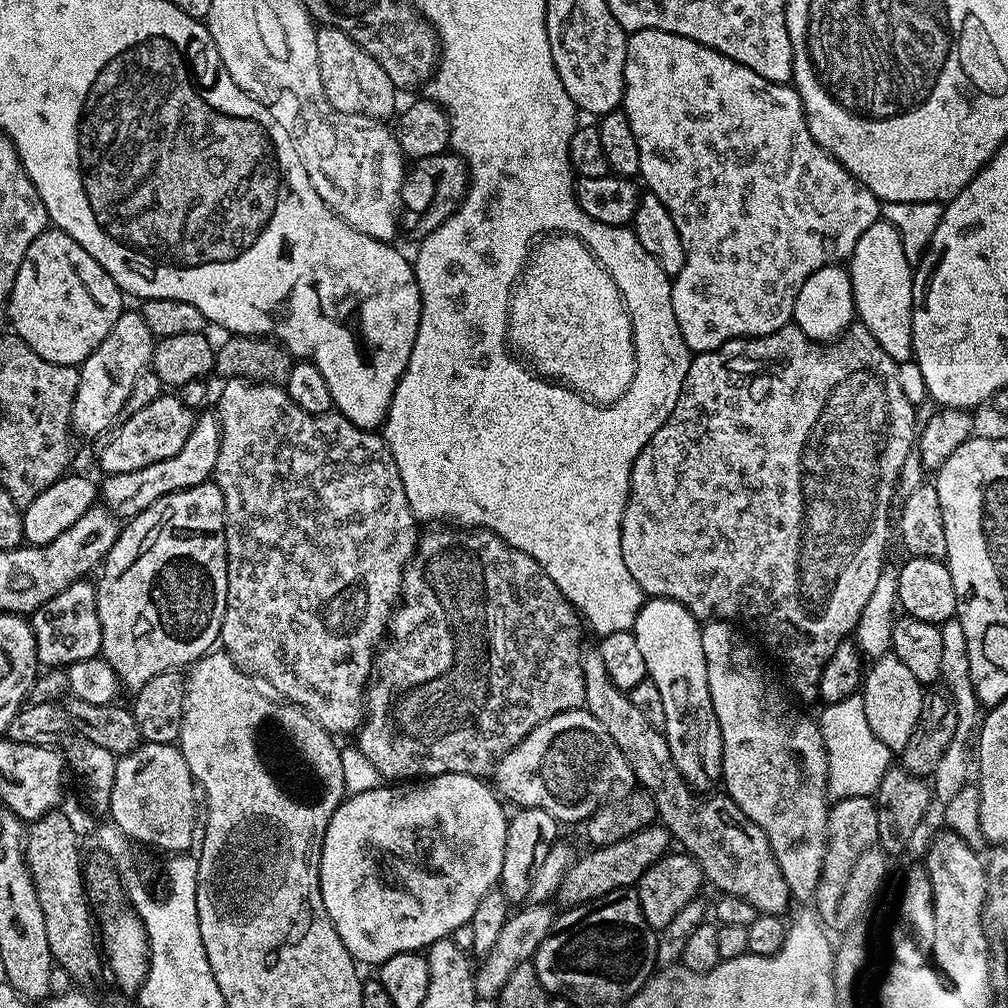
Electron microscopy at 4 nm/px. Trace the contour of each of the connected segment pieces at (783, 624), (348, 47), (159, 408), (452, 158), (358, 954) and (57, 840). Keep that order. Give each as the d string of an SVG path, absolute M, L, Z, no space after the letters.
M861 322L849 324L848 329L831 342L812 340L802 334L795 323L765 336L727 340L714 350L693 355L674 410L632 463L620 541L626 570L630 570L634 582L638 582L640 591L648 598L678 602L697 618L716 617L737 625L745 624L749 628L747 631L784 663L790 688L792 683L791 691L804 700L815 701L819 697L820 675L826 662L836 647L845 643L847 636L844 635L855 629L862 610L866 610L866 602L870 602L874 586L882 583L884 546L888 542L888 506L893 503L893 473L902 466L918 436L917 409L902 392L897 365Z
M320 26L316 30L316 45L318 74L322 74L324 93L336 112L368 116L371 120L384 122L389 119L388 115L391 117L397 111L398 89L394 82L390 82L390 74L386 74L376 59L366 54L366 50L362 50L354 38L350 38L350 34L337 28Z
M162 394L158 398L154 398L154 402L150 402L150 406L142 406L142 410L127 417L119 425L121 428L117 427L108 436L106 450L98 453L101 473L110 476L130 474L130 470L142 470L142 466L154 466L154 462L170 458L174 454L178 454L178 450L182 450L182 442L186 442L186 438L190 438L190 430L196 424L197 413L193 409L187 408L180 401L179 395L168 395Z
M445 150L415 161L407 169L404 185L400 191L402 211L398 216L398 224L403 235L405 232L408 236L423 238L438 230L438 226L442 226L442 222L446 222L446 218L450 218L450 214L456 212L466 193L468 193L468 168L464 165L464 159L455 152Z
M447 772L441 776L420 778L415 782L400 782L397 783L400 784L397 788L377 786L368 788L364 792L351 793L341 800L340 805L332 812L326 826L324 845L320 848L320 889L326 914L353 960L361 965L379 966L385 964L390 958L394 958L394 954L420 952L427 949L433 941L451 937L455 928L471 921L478 902L500 879L506 827L506 811L504 812L505 805L501 797L489 785L488 789L480 780L483 779L471 772Z
M60 810L47 812L47 814L42 818L31 821L31 823L27 825L26 835L24 838L24 857L26 858L28 869L32 875L34 890L38 894L38 904L42 906L42 918L46 918L46 942L50 942L50 954L52 955L53 961L55 961L57 965L60 965L63 970L66 970L73 985L79 986L84 990L92 990L92 987L94 987L100 980L100 966L102 970L102 958L99 953L98 955L96 954L96 946L92 938L92 920L88 914L88 906L84 898L84 894L86 896L86 886L82 877L82 864L80 868L80 844L78 841L76 841L76 832L74 829L72 829L71 818L68 816L63 816L62 813L63 811Z

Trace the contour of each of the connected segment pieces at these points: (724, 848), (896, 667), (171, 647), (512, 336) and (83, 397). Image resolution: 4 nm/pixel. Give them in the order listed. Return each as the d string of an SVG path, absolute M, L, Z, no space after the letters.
M585 651L580 669L584 679L583 707L606 726L610 738L626 758L631 775L634 780L636 776L640 783L637 785L652 793L659 823L704 871L705 881L709 885L712 883L717 893L750 902L757 913L784 916L788 903L793 903L794 897L762 826L742 814L740 807L726 794L708 794L703 798L697 795L686 778L682 778L678 766L674 766L663 731L650 726L650 722L646 722L646 718L634 707L634 702L630 702L627 691L610 682L610 674L606 674L606 668L602 666L599 651Z
M891 650L875 657L872 664L869 670L867 667L860 687L866 722L885 749L901 752L920 718L925 694L924 685L918 682L910 669L903 665L902 660Z
M205 482L181 492L171 492L158 497L150 507L131 517L121 527L120 537L114 542L110 554L104 560L99 576L100 580L98 579L96 584L96 597L98 598L98 622L102 626L100 655L104 657L106 662L110 662L110 666L114 666L114 674L127 691L129 688L129 693L137 693L155 675L187 669L195 664L200 657L207 656L209 652L213 651L214 645L220 638L220 627L226 610L226 590L228 589L228 555L224 541L222 490L218 490L218 486L214 482Z
M548 234L531 249L528 262L508 301L506 340L517 353L521 352L519 355L539 375L559 382L579 392L585 400L601 406L613 404L630 386L636 373L632 323L624 299L620 297L610 274L606 274L591 250L576 236Z
M139 310L121 312L108 337L79 365L80 381L74 396L70 425L77 437L95 438L113 427L112 420L121 419L130 390L134 390L134 382L138 382L140 373L152 363L153 347L152 331L150 326L146 326Z

